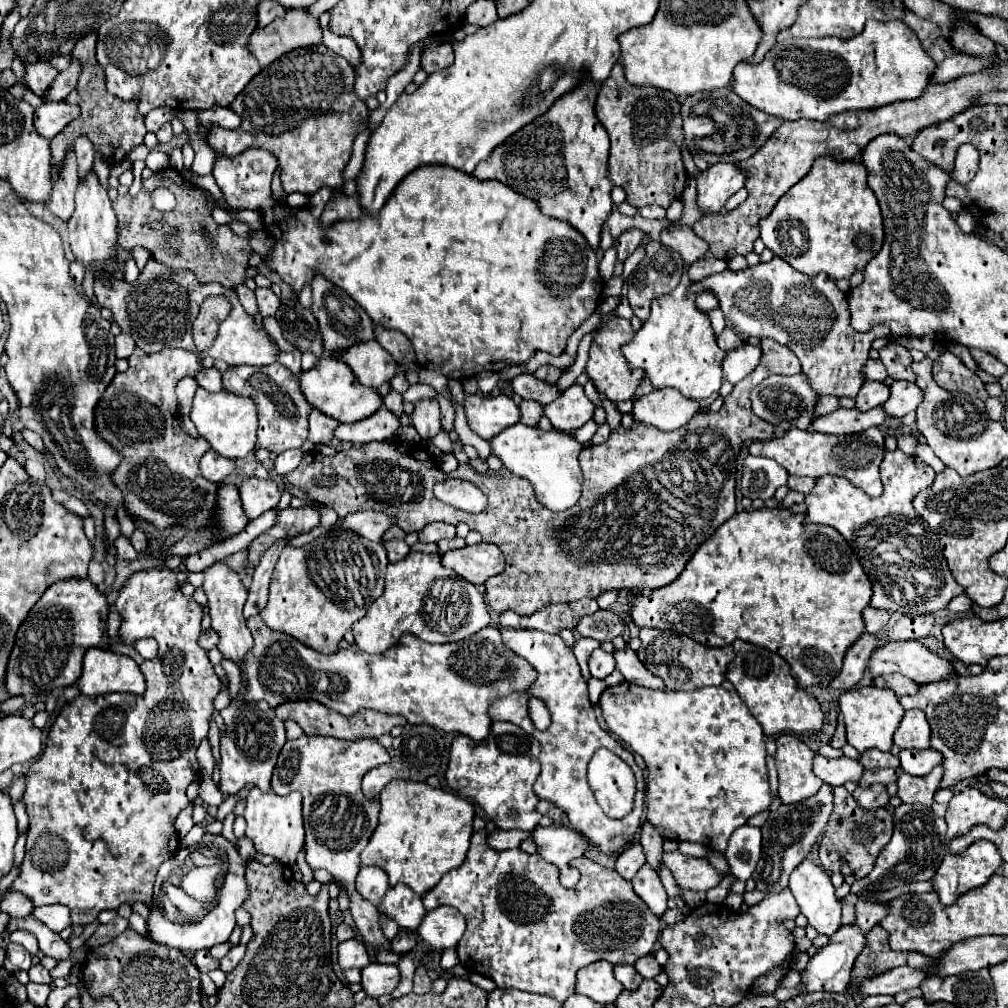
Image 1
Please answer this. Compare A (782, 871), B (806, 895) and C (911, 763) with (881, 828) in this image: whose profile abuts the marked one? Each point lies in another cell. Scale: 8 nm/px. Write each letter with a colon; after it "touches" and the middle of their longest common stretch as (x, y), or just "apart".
A: touches (830, 815)
B: touches (824, 869)
C: apart

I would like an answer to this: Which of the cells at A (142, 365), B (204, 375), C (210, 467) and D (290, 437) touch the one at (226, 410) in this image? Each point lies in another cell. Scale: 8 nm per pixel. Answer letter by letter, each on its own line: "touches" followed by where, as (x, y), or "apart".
A: touches (206, 440)
B: touches (210, 391)
C: touches (222, 455)
D: touches (256, 410)

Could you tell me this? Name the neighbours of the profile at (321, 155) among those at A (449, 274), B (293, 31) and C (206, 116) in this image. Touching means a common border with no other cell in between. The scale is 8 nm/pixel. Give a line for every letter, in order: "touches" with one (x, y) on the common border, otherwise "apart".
A: touches (256, 148)
B: touches (290, 51)
C: touches (231, 128)

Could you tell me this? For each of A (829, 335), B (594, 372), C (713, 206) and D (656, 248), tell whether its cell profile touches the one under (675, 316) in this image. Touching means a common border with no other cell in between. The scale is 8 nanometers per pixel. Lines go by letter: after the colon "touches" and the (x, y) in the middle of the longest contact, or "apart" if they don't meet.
A: touches (690, 289)
B: touches (625, 357)
C: apart
D: touches (663, 294)

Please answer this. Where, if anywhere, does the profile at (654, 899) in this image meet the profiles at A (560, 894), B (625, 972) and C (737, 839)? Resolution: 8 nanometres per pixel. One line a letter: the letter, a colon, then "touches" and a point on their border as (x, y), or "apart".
A: touches (643, 901)
B: apart
C: apart

